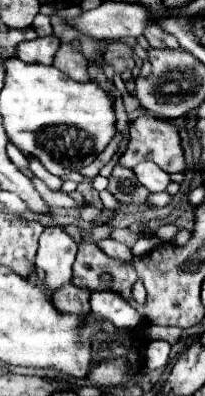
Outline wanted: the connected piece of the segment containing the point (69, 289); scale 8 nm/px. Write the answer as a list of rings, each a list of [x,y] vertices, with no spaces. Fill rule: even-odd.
[[[69,282],[61,290],[57,290],[57,294],[53,294],[53,304],[61,312],[75,312],[75,314],[85,316],[91,310],[89,296],[91,296],[89,290],[79,288],[73,282]]]

